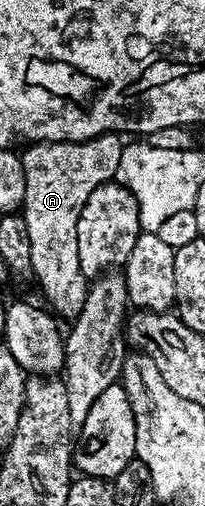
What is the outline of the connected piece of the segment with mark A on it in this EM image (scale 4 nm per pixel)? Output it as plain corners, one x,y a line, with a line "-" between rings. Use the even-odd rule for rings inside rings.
117,133
95,136
93,140
70,141
68,143
48,143
37,141
26,152
21,153
25,170
25,202
22,215
28,225
29,242
32,249
32,274
37,278
40,288
53,313
61,319
73,320
83,310
84,299
90,285
89,277
80,268
80,252
77,249
76,225
84,202
96,186
109,183
117,177
120,154
124,147
123,139

